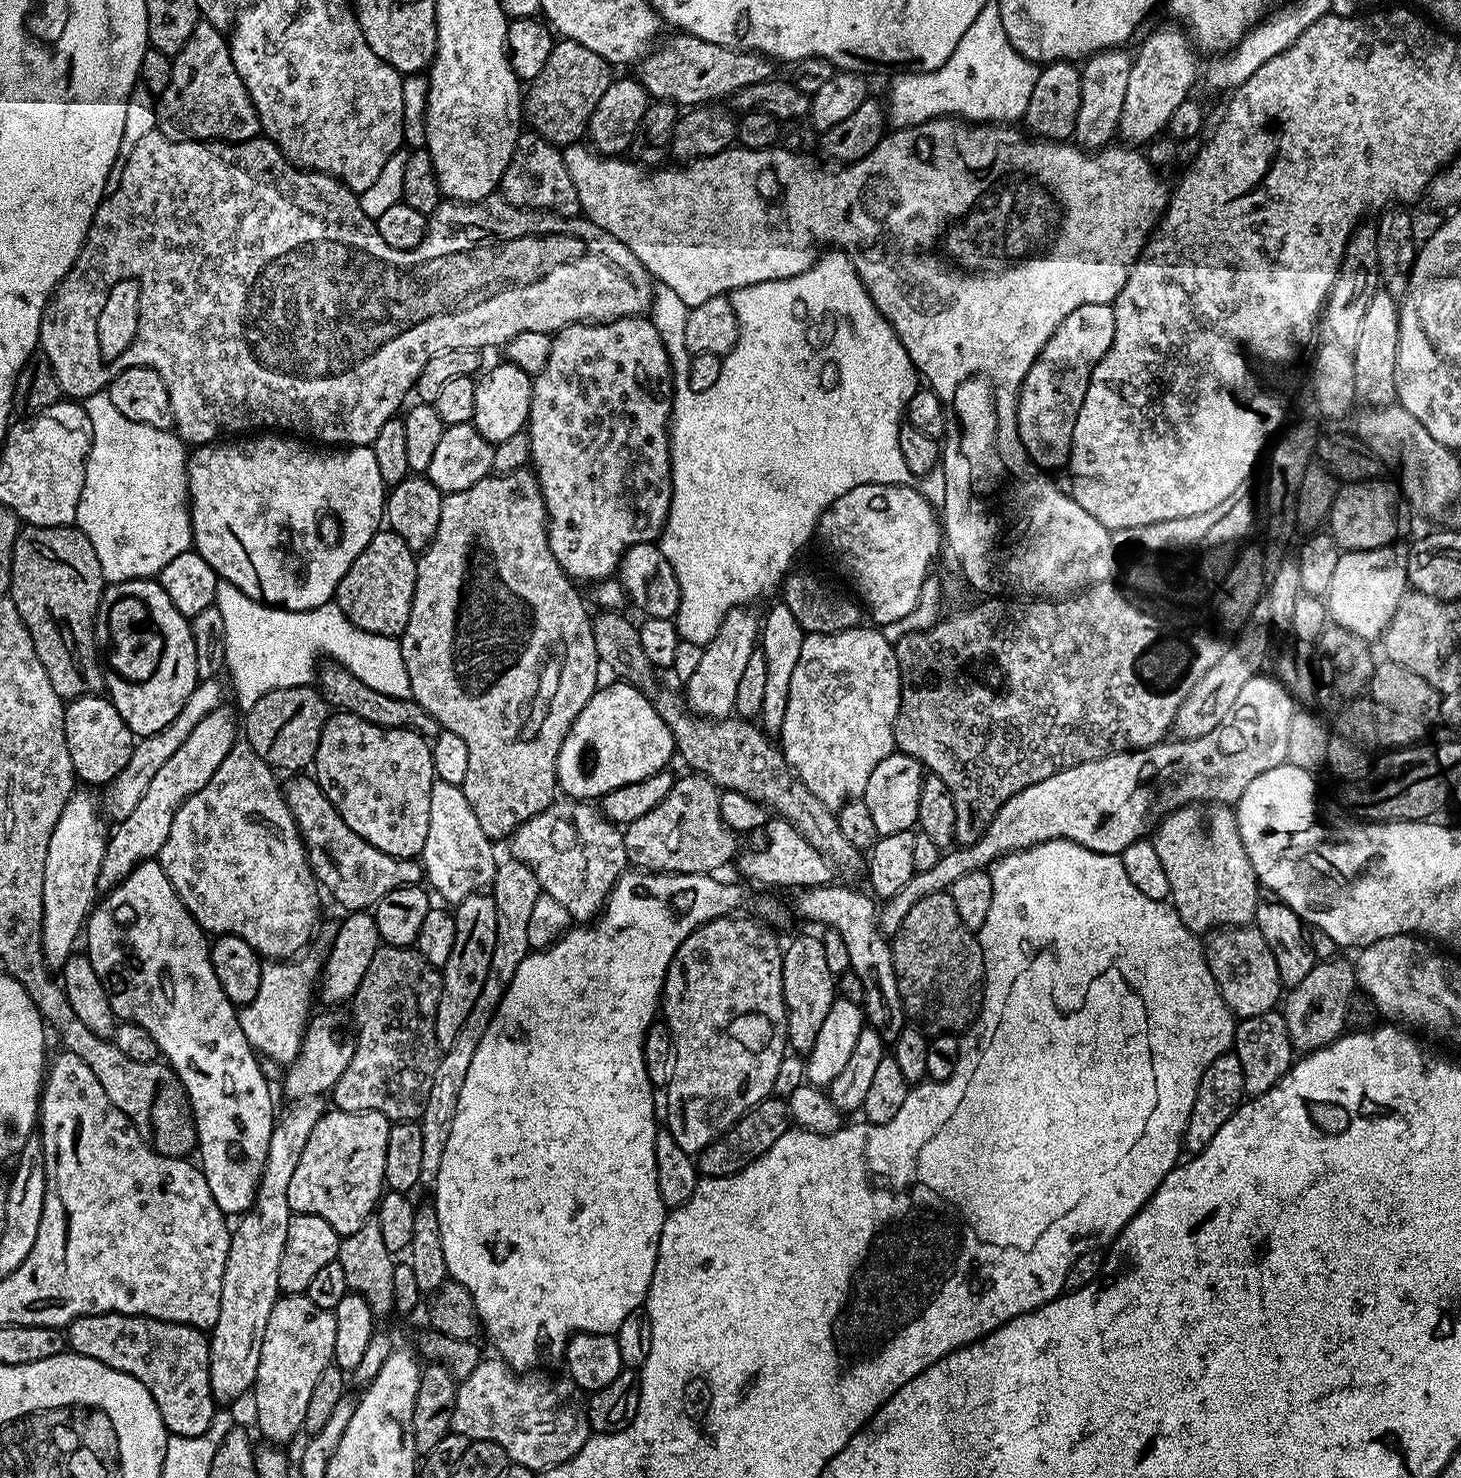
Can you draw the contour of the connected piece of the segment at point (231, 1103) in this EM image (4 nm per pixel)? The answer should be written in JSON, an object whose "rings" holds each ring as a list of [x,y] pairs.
{"rings":[[[159,859],[146,860],[143,864],[139,864],[130,876],[127,876],[115,889],[114,894],[99,901],[88,913],[86,921],[86,940],[88,936],[88,948],[86,955],[90,958],[90,962],[94,966],[94,974],[98,974],[98,978],[102,978],[105,990],[108,991],[110,998],[110,1006],[114,1010],[114,1014],[121,1021],[129,1020],[138,1026],[146,1029],[146,1034],[150,1034],[154,1038],[154,1042],[158,1042],[161,1057],[170,1065],[176,1074],[176,1079],[180,1085],[184,1087],[184,1094],[187,1103],[192,1109],[192,1119],[196,1125],[196,1143],[198,1145],[199,1167],[202,1169],[206,1182],[210,1186],[210,1194],[214,1194],[214,1202],[218,1202],[218,1206],[225,1214],[243,1214],[249,1209],[253,1202],[256,1201],[256,1193],[260,1187],[260,1175],[264,1173],[264,1163],[268,1157],[270,1150],[270,1134],[272,1133],[272,1125],[274,1123],[274,1115],[272,1116],[272,1092],[270,1082],[266,1079],[260,1069],[261,1061],[258,1059],[257,1053],[243,1033],[242,1026],[239,1024],[237,1005],[230,1002],[230,998],[226,998],[226,994],[222,990],[222,986],[218,982],[218,978],[214,974],[214,966],[212,965],[212,954],[210,951],[210,940],[199,922],[188,913],[188,907],[185,906],[178,898],[178,894],[174,890],[174,886],[170,882],[170,878],[166,878],[166,874],[162,870]]]}

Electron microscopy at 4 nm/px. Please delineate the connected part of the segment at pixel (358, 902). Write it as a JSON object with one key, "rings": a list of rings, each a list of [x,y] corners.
{"rings":[[[292,774],[287,777],[288,781],[283,781],[284,801],[294,818],[300,839],[304,841],[312,875],[319,887],[325,893],[328,891],[344,907],[341,909],[348,912],[375,909],[378,901],[386,898],[390,890],[416,886],[425,879],[424,866],[419,859],[401,860],[399,856],[391,856],[370,846],[366,838],[354,834],[330,798],[326,798],[319,782],[311,775],[304,775],[308,774]]]}

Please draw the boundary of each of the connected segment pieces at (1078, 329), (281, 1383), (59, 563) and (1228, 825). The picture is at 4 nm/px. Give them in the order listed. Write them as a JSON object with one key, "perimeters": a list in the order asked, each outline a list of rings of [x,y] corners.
{"perimeters":[[[[1083,304],[1078,310],[1063,313],[1058,330],[1046,342],[1038,358],[1030,366],[1020,387],[1020,397],[1016,407],[1016,425],[1020,440],[1028,452],[1028,458],[1041,470],[1048,468],[1063,469],[1072,451],[1072,421],[1086,394],[1092,367],[1110,350],[1114,342],[1114,310],[1112,304]]],[[[307,1294],[285,1295],[277,1299],[274,1310],[270,1310],[270,1318],[260,1341],[258,1374],[254,1385],[256,1424],[267,1443],[288,1446],[296,1435],[301,1435],[306,1418],[306,1405],[310,1402],[310,1394],[318,1382],[318,1374],[322,1374],[322,1370],[333,1363],[335,1317],[335,1311],[327,1312],[322,1310],[322,1306],[314,1306]]],[[[28,526],[21,531],[20,537],[14,542],[14,550],[12,551],[12,585],[10,587],[10,599],[13,606],[18,610],[22,622],[26,626],[26,630],[34,642],[34,650],[38,654],[38,658],[46,670],[46,678],[50,678],[50,686],[54,686],[54,690],[62,698],[83,696],[85,695],[86,689],[96,690],[101,687],[102,664],[101,661],[100,664],[96,661],[96,640],[92,637],[92,615],[94,617],[97,615],[100,606],[100,594],[104,591],[105,587],[106,581],[104,575],[100,573],[100,563],[94,554],[94,546],[90,546],[86,534],[82,534],[80,529],[75,526],[65,526],[63,528],[37,528],[35,526]]],[[[1201,802],[1182,806],[1156,825],[1151,842],[1154,850],[1158,850],[1158,858],[1162,858],[1166,878],[1170,878],[1170,903],[1190,931],[1208,934],[1221,926],[1248,926],[1255,921],[1262,885],[1256,879],[1256,870],[1236,825],[1235,811],[1229,805]]]]}

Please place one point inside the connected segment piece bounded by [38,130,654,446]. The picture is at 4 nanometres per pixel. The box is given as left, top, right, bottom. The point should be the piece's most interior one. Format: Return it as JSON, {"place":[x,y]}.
{"place":[261,293]}

